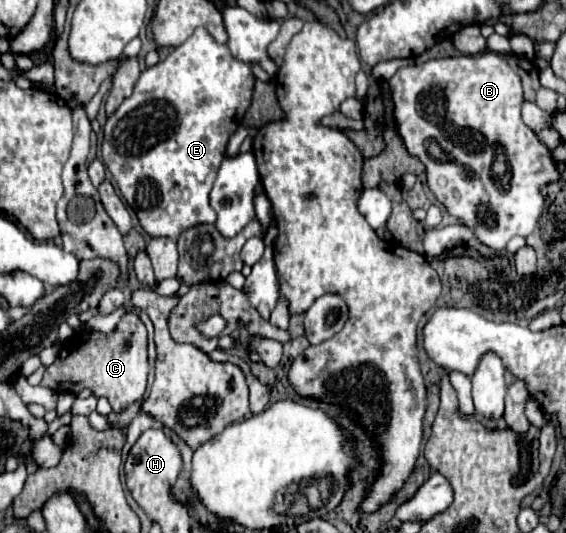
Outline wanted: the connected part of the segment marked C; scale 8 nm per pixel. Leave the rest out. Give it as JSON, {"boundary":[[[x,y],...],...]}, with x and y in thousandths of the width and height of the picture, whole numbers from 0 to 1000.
{"boundary":[[[217,589],[203,619],[193,627],[178,623],[136,623],[122,642],[111,645],[97,679],[80,694],[72,724],[97,735],[136,739],[147,728],[168,735],[168,743],[186,743],[196,754],[203,777],[214,777],[231,758],[246,754],[260,728],[260,623],[246,593]]]}

